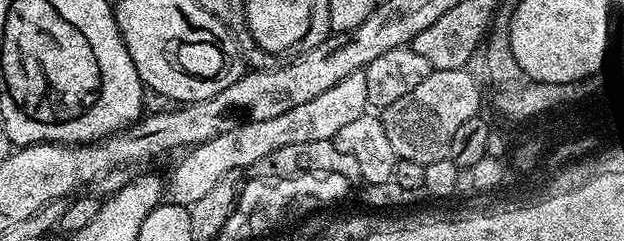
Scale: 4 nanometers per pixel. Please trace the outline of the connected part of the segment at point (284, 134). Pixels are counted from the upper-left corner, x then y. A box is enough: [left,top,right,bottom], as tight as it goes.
[166,70,368,206]

